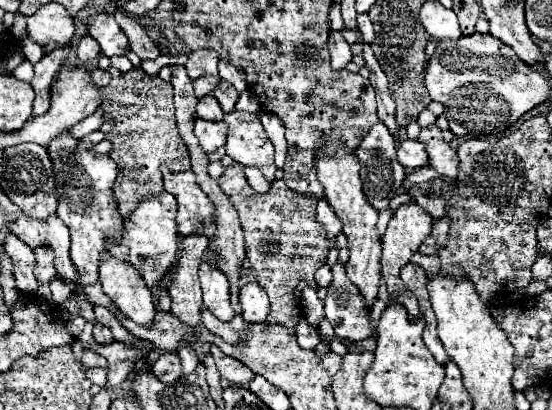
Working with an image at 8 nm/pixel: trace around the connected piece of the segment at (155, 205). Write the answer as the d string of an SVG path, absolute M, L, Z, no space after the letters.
M163 192L157 198L143 200L139 208L133 210L129 220L125 220L125 234L121 242L117 242L115 246L109 246L109 252L115 258L119 258L121 262L129 262L133 268L137 268L137 272L143 276L145 284L153 292L157 292L159 282L169 270L173 270L177 262L179 234L175 226L175 210L177 210L177 202L173 194L167 194L167 192Z

